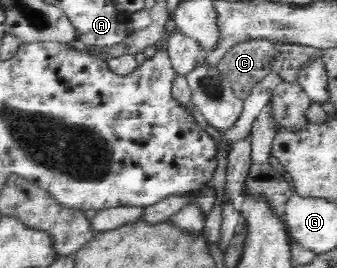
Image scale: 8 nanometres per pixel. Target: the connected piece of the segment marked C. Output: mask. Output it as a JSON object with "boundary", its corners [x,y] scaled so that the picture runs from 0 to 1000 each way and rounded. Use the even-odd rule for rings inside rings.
{"boundary":[[[786,146],[724,149],[721,157],[694,157],[659,201],[641,250],[665,287],[680,295],[697,354],[715,369],[730,369],[745,351],[751,325],[804,257],[828,257],[834,280],[840,280],[840,295],[881,302],[881,257],[893,246],[893,235],[923,205],[929,205],[929,213],[935,205],[953,205],[950,183],[884,164],[810,164]]]}

